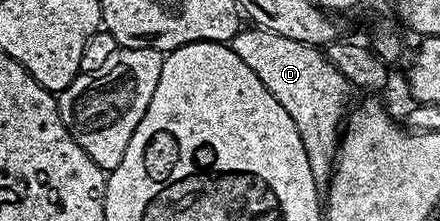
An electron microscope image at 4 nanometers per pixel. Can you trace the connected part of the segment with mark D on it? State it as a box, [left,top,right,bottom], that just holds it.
[230,29,350,187]

